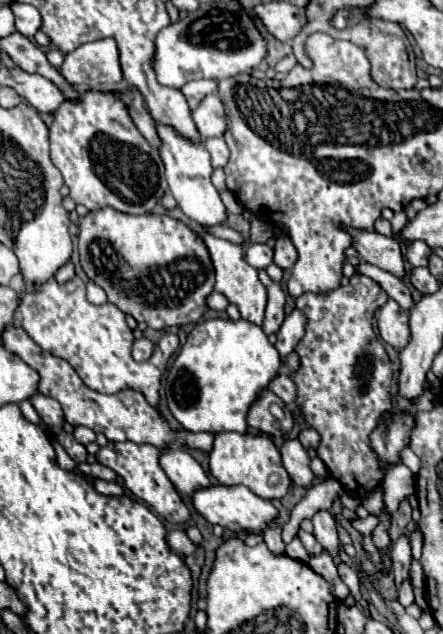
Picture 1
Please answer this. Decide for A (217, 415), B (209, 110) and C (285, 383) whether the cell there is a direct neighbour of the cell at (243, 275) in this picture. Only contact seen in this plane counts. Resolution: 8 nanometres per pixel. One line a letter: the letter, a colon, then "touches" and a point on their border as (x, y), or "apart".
A: touches (250, 321)
B: apart
C: apart

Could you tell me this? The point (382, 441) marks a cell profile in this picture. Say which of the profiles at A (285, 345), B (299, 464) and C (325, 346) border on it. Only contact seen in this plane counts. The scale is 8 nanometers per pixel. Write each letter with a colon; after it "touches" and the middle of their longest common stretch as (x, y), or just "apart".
A: apart
B: apart
C: touches (369, 440)

